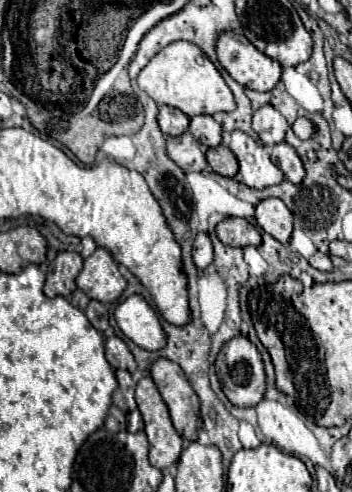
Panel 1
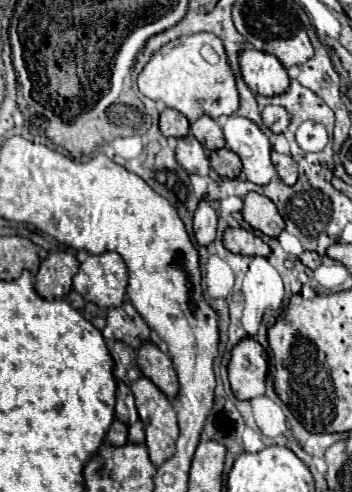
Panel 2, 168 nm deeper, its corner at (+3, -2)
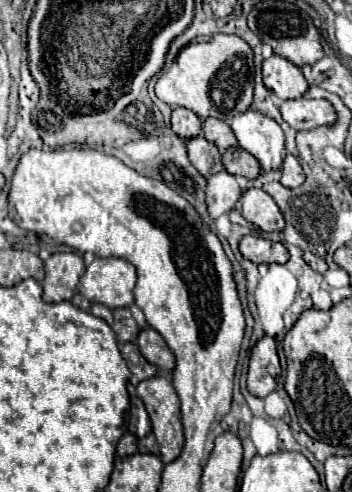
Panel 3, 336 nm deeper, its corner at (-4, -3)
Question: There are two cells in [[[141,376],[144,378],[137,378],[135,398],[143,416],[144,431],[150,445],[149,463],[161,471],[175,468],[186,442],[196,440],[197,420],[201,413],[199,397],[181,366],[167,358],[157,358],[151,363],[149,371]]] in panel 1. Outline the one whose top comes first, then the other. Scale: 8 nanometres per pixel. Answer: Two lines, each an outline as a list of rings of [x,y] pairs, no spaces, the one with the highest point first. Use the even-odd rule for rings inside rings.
[[[157,358],[146,374],[159,389],[173,426],[181,437],[185,442],[195,441],[198,415],[201,413],[200,401],[181,366],[167,358]]]
[[[146,373],[141,376],[144,376],[144,378],[137,378],[135,398],[137,407],[143,416],[144,431],[150,445],[148,453],[149,463],[161,471],[163,471],[163,469],[175,468],[185,447],[185,439],[181,437],[179,431],[173,426],[168,406],[161,397],[159,389],[157,389],[157,386],[153,383],[152,378]]]

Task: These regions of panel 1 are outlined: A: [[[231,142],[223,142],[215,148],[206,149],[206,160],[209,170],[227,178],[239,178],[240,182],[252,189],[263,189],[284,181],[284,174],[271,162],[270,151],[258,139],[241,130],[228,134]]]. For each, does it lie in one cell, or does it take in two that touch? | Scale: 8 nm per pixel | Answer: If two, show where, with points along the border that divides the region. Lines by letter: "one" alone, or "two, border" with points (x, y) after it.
A: two, border (227, 143), (227, 146), (238, 162), (237, 177)

